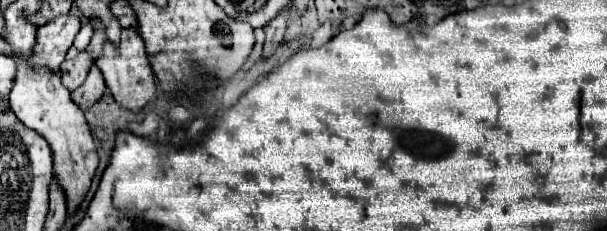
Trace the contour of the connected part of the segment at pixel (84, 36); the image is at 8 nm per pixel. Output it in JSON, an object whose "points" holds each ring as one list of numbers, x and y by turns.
{"points":[[86,22,82,25,79,33,76,35,73,46,78,50,82,51,89,45,93,35,93,28,90,23]]}

